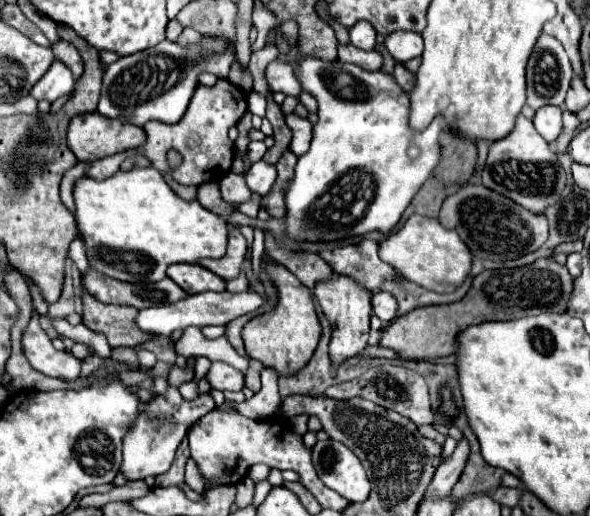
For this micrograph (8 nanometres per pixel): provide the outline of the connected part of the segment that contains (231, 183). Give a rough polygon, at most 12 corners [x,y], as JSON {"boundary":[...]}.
{"boundary":[[231,171],[219,181],[223,201],[239,209],[251,199],[243,175]]}

